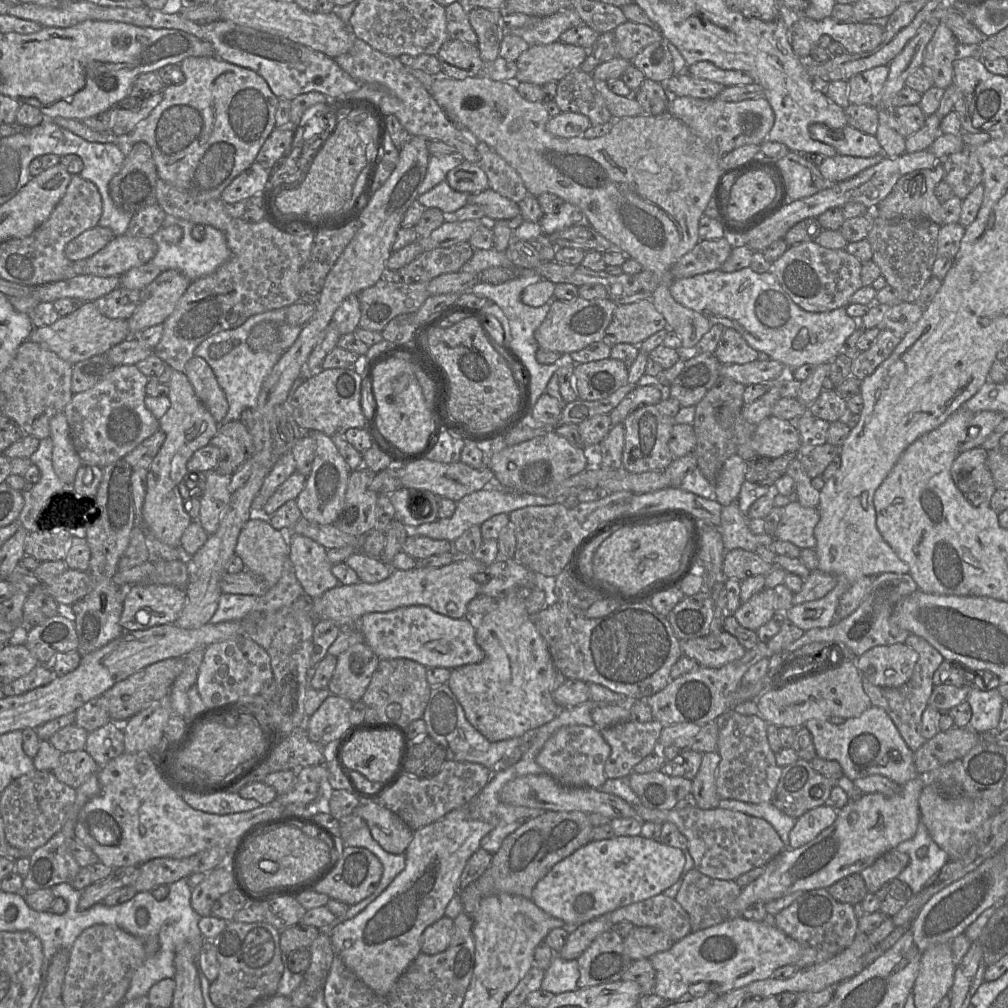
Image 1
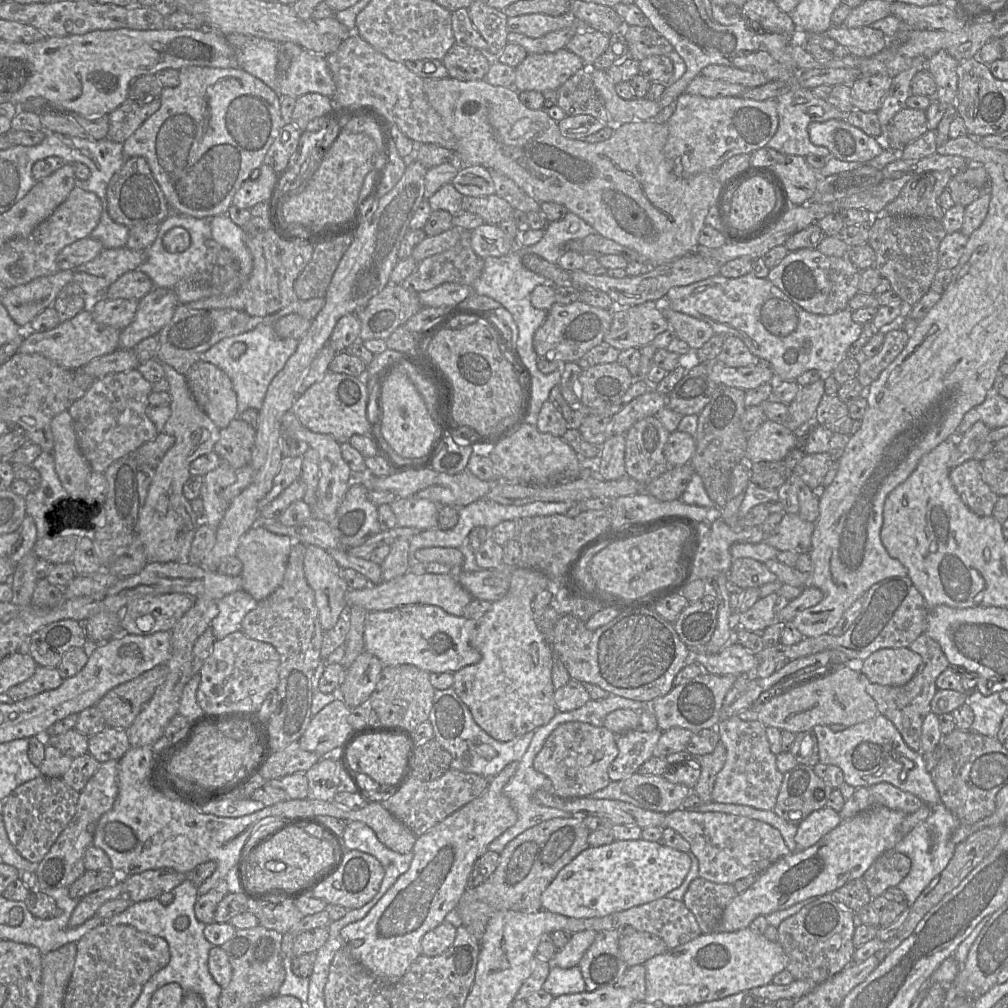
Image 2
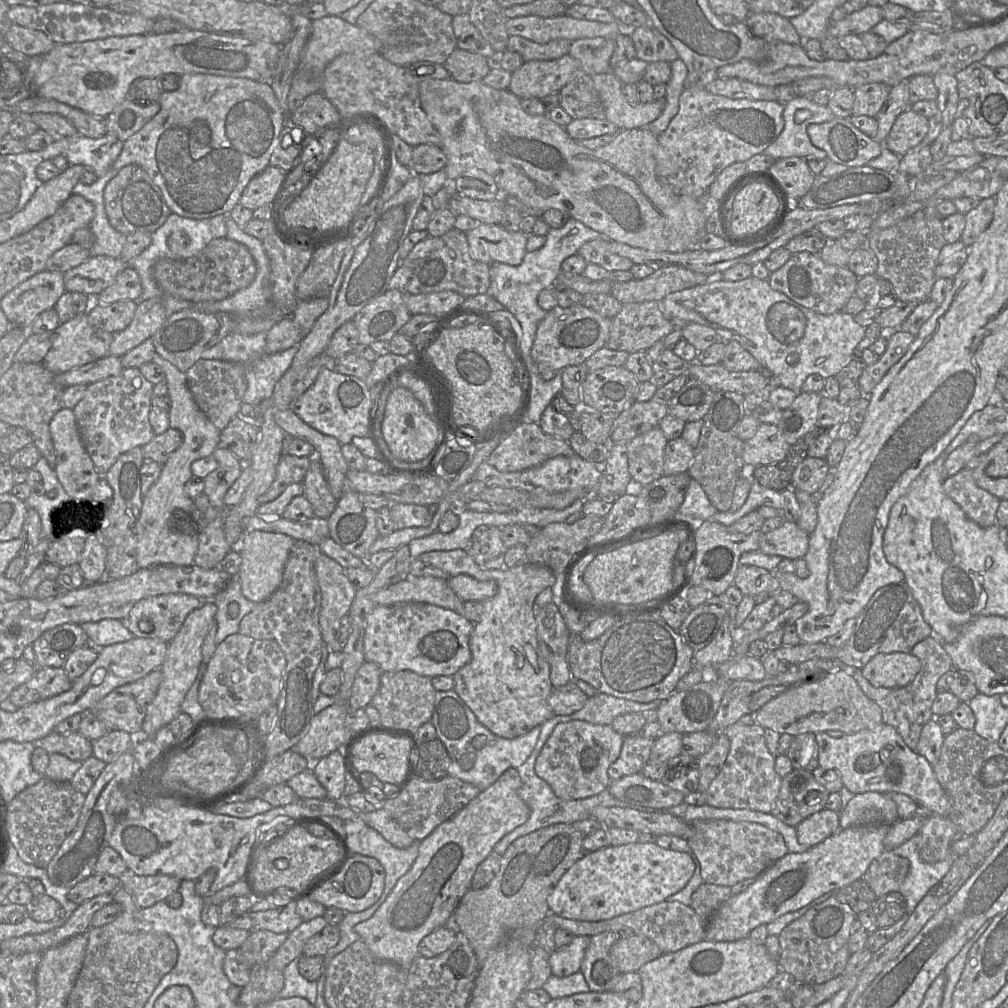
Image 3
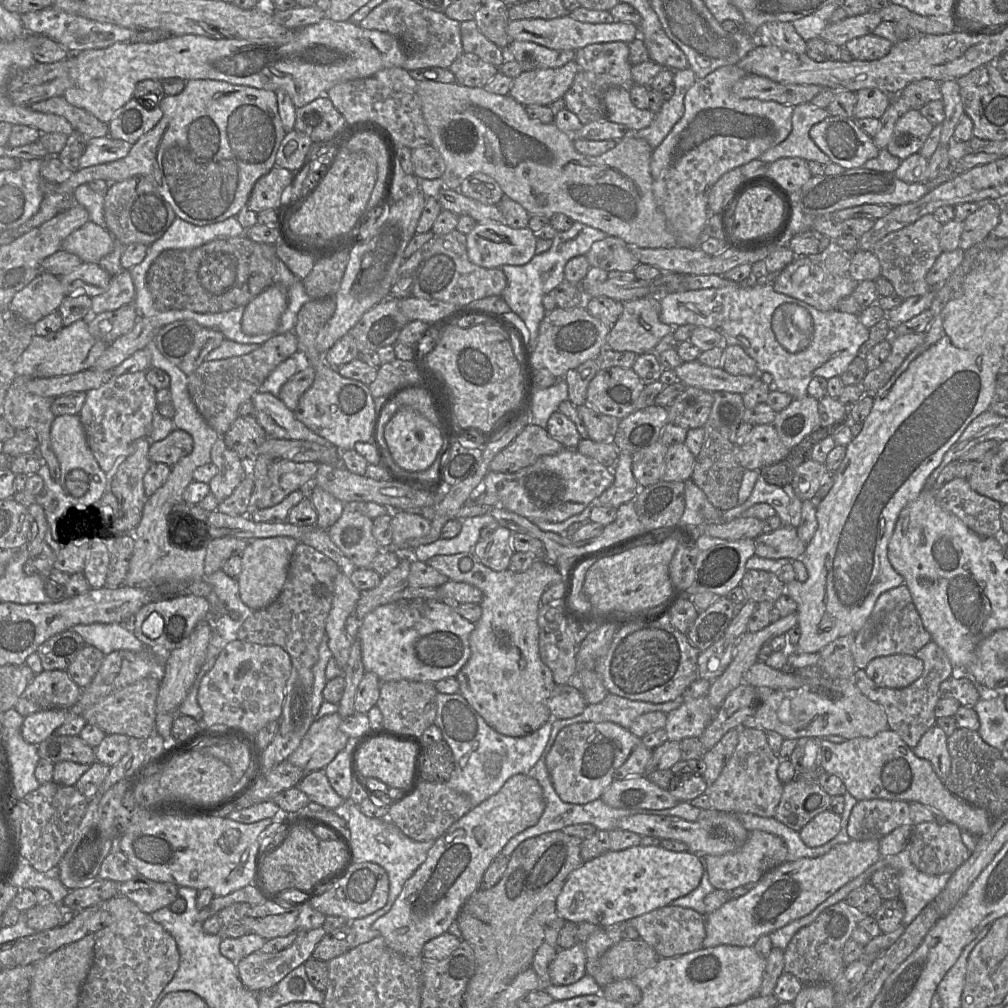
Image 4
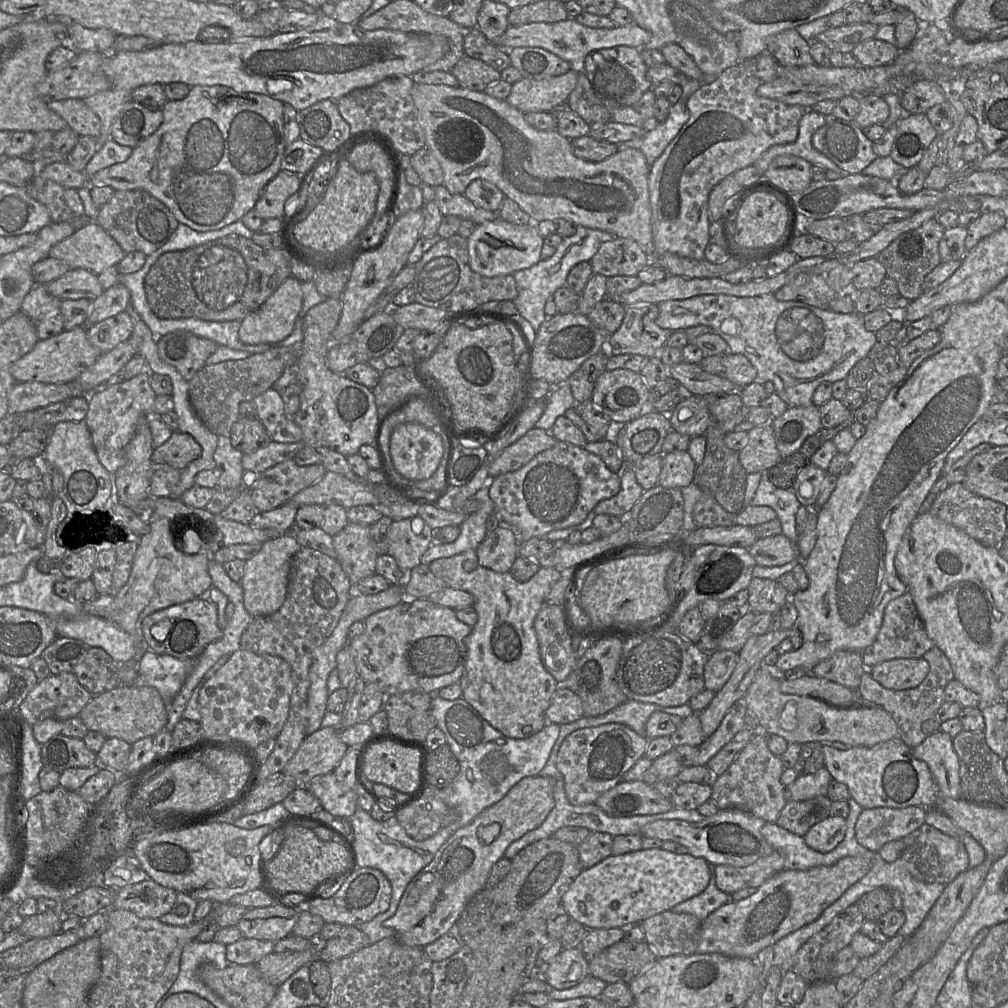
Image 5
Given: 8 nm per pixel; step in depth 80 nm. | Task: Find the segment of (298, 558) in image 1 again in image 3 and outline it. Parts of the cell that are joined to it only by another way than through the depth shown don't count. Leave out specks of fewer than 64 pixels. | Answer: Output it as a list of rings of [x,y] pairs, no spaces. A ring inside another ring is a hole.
[[[321,553],[316,559],[314,569],[321,590],[319,624],[323,642],[329,652],[342,652],[343,646],[338,640],[340,620],[344,615],[349,613],[357,589],[348,579],[345,569],[324,553]]]

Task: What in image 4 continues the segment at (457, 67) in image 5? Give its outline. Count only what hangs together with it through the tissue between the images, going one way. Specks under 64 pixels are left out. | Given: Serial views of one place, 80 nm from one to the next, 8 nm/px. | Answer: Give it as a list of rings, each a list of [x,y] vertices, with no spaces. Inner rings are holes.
[[[460,54],[450,65],[456,82],[468,87],[484,87],[499,71],[499,67],[488,63],[475,54]]]

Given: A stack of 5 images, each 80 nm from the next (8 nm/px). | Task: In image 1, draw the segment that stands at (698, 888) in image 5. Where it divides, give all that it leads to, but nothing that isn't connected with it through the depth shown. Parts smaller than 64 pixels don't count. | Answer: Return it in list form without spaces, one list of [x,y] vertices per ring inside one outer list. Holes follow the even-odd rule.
[[[614,836],[599,841],[590,840],[570,856],[556,863],[537,882],[531,900],[547,914],[563,920],[569,928],[578,927],[596,917],[612,912],[620,907],[639,902],[663,893],[682,874],[685,866],[684,852],[668,846],[659,840],[638,836]]]

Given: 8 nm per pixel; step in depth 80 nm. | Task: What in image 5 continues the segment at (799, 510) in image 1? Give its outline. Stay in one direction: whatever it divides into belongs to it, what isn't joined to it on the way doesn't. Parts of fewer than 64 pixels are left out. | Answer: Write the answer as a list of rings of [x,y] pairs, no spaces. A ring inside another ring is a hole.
[[[784,534],[757,539],[748,549],[759,566],[782,566],[794,560],[797,556],[797,544],[794,544]]]

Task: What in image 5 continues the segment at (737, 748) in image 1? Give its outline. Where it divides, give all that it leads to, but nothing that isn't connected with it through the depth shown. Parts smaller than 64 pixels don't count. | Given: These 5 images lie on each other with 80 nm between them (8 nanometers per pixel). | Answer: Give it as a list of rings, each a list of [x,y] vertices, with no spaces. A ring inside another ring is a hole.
[[[755,731],[731,765],[715,779],[711,798],[719,809],[740,809],[775,823],[787,802],[786,787],[781,782],[784,769],[781,758],[769,749],[766,735]]]

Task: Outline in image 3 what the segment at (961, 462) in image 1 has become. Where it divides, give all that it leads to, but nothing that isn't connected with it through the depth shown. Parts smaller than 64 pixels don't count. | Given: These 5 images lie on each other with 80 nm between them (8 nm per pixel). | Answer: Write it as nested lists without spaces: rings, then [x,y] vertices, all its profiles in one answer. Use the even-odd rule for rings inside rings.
[[[964,467],[947,478],[943,488],[970,520],[981,527],[996,524],[996,512],[1001,500],[976,484],[972,469]]]

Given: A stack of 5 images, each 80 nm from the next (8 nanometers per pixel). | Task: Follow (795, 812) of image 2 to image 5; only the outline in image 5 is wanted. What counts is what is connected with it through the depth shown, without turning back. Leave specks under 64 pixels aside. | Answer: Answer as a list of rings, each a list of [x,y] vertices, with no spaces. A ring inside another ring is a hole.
[[[820,795],[804,801],[787,800],[776,824],[804,837],[813,825],[830,815],[831,804],[828,795]]]

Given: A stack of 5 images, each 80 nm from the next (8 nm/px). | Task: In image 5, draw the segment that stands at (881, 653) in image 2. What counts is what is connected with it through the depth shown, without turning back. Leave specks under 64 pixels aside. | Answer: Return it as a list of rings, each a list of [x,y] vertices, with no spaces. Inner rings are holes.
[[[898,658],[881,662],[869,669],[883,687],[905,690],[919,686],[929,672],[924,658]]]

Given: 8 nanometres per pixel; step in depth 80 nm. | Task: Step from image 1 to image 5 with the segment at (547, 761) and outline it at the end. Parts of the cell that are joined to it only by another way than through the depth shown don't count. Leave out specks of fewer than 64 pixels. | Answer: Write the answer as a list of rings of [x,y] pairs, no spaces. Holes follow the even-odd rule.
[[[621,723],[582,728],[570,733],[556,758],[556,767],[563,777],[569,802],[573,805],[595,803],[602,793],[624,781],[627,771],[645,755],[648,740]]]

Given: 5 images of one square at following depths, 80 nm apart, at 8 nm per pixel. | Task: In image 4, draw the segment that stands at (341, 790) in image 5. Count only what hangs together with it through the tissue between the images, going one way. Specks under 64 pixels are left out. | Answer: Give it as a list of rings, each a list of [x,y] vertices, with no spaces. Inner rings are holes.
[[[324,770],[306,774],[295,787],[304,792],[311,802],[328,810],[342,813],[345,808],[346,800],[332,788]]]

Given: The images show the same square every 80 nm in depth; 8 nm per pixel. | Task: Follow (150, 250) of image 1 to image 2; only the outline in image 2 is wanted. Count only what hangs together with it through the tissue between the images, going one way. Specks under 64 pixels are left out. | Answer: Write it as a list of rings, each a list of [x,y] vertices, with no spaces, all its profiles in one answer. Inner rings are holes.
[[[127,247],[103,249],[94,259],[73,269],[72,281],[78,283],[85,295],[85,304],[104,292],[124,273],[138,269],[146,259],[145,251],[131,250]]]

